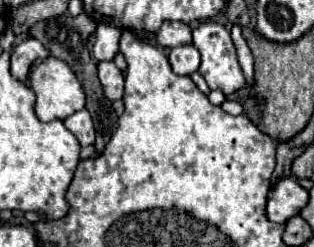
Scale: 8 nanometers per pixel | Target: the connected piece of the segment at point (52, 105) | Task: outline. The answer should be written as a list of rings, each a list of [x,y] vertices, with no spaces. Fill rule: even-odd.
[[[46,57],[32,69],[30,85],[36,93],[36,115],[40,121],[64,119],[86,103],[74,71],[56,57]]]

